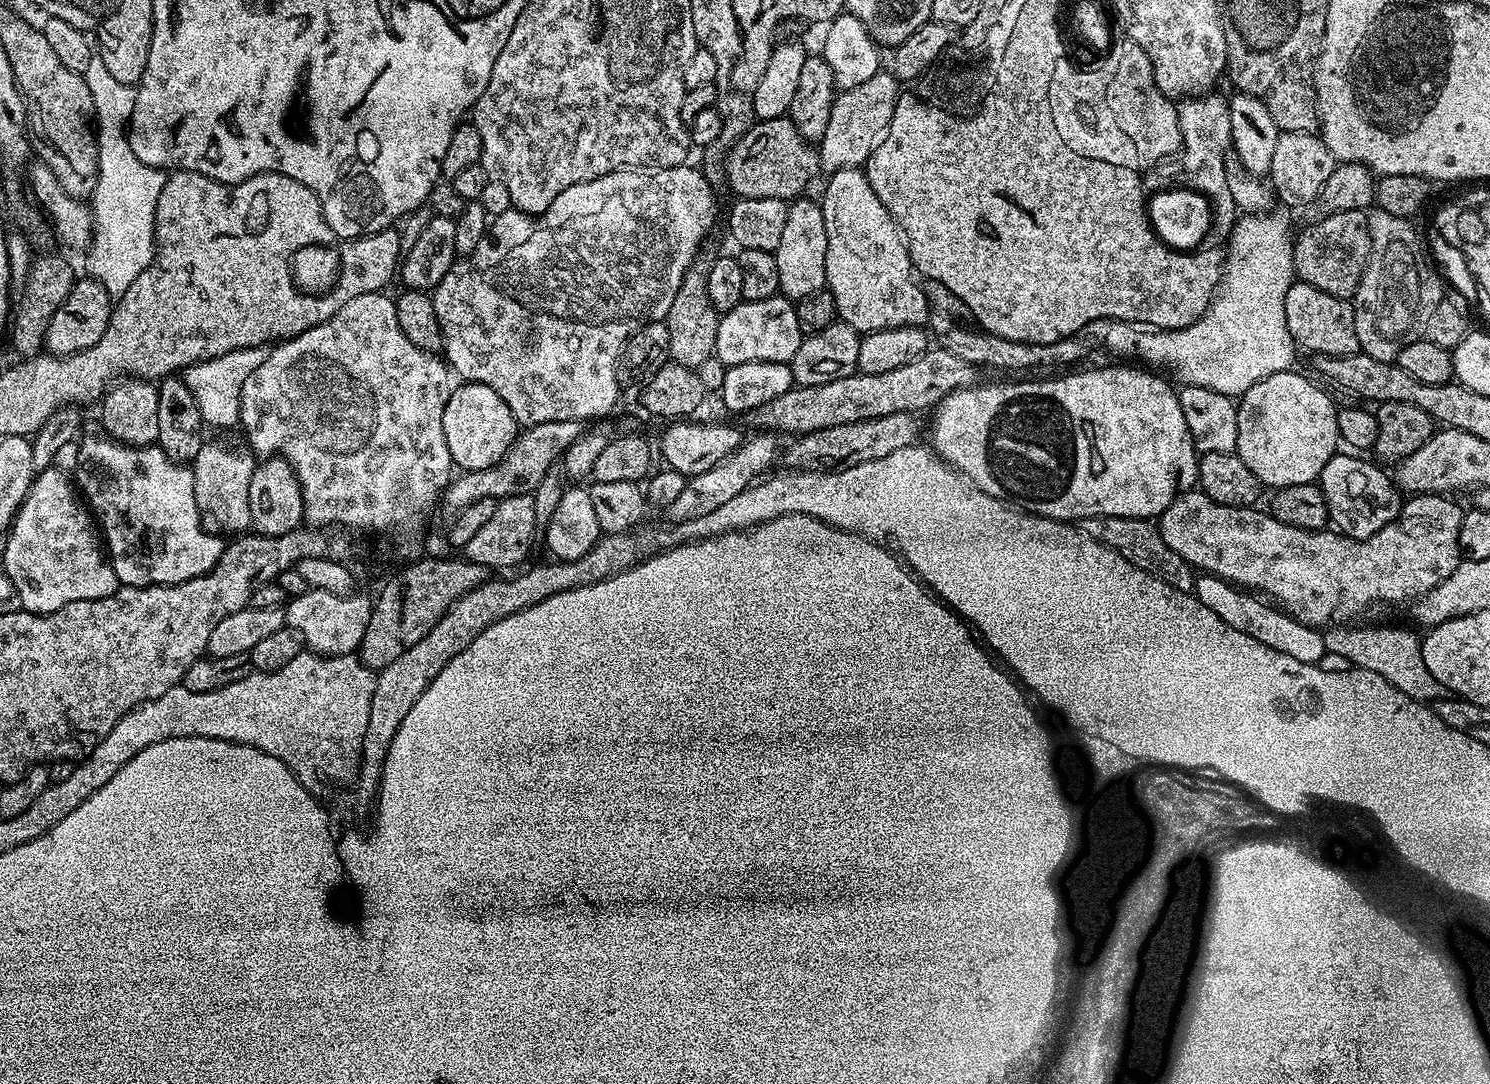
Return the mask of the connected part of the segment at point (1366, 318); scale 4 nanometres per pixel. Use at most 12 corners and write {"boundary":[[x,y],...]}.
{"boundary":[[1367,213],[1351,301],[1360,352],[1389,362],[1446,295],[1411,219]]}

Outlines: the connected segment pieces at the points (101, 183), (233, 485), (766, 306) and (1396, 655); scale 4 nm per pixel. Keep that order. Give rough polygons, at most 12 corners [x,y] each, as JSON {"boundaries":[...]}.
{"boundaries":[[[99,54],[91,279],[118,298],[148,268],[166,176],[128,141],[136,88]],[[206,442],[190,465],[205,529],[252,527],[247,451]],[[777,294],[720,316],[725,366],[788,364],[801,339],[796,306]],[[1336,628],[1329,648],[1381,672],[1421,702],[1439,701],[1422,640],[1404,628]]]}

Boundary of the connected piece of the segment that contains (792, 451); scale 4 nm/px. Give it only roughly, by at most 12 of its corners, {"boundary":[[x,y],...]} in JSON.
{"boundary":[[886,414],[810,432],[784,468],[841,472],[913,447],[917,417]]}

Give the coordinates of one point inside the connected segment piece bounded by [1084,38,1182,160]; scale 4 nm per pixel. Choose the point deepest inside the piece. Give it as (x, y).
(1153, 120)

